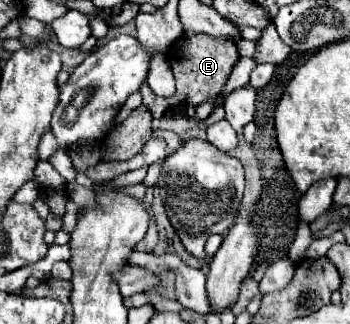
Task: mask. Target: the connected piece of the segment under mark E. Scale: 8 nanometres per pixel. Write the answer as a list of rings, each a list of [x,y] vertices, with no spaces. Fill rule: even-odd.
[[[182,35],[180,39],[176,39],[172,43],[166,57],[168,57],[172,73],[176,77],[176,95],[164,99],[164,97],[154,95],[152,89],[148,87],[148,83],[142,83],[142,87],[140,87],[142,103],[148,107],[148,111],[154,117],[162,117],[168,107],[182,107],[185,105],[186,107],[198,107],[206,99],[218,97],[218,93],[222,91],[222,87],[226,85],[226,81],[228,81],[228,77],[232,73],[232,67],[240,59],[234,41],[216,39],[216,37],[210,37],[210,35],[202,35],[202,37],[186,37],[186,35]]]

